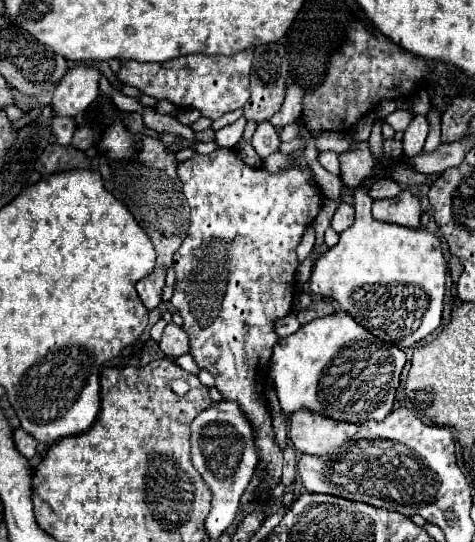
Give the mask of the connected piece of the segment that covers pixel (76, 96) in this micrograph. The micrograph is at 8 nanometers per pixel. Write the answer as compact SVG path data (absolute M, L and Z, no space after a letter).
M73 68L69 70L59 86L55 88L51 108L57 116L77 116L87 110L87 106L99 94L99 72L93 68Z

